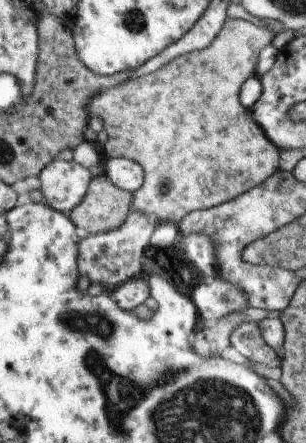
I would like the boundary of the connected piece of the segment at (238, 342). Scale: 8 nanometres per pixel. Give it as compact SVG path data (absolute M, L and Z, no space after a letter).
M241 322L230 335L230 345L254 363L281 366L282 356L261 338L257 322Z

